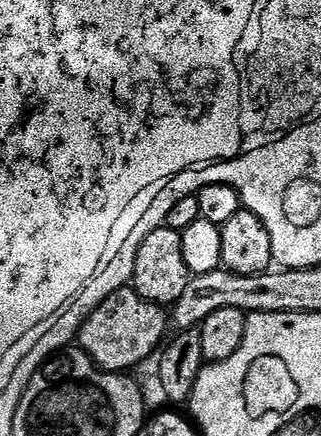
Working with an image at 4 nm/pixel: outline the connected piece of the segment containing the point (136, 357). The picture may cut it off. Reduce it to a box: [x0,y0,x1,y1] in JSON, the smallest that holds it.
[79,286,167,374]

